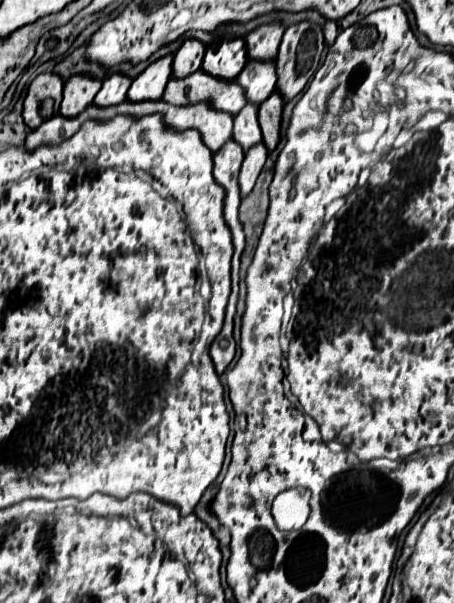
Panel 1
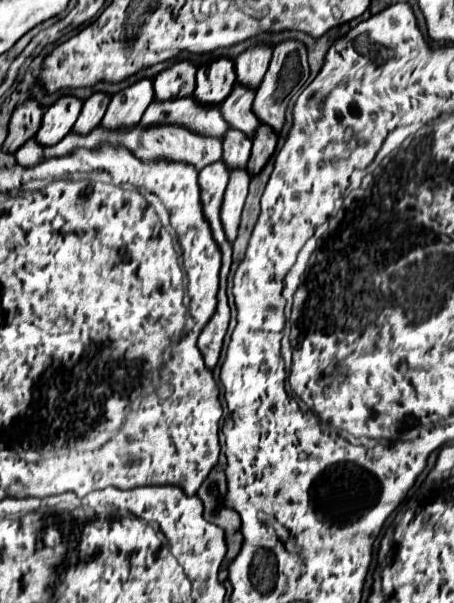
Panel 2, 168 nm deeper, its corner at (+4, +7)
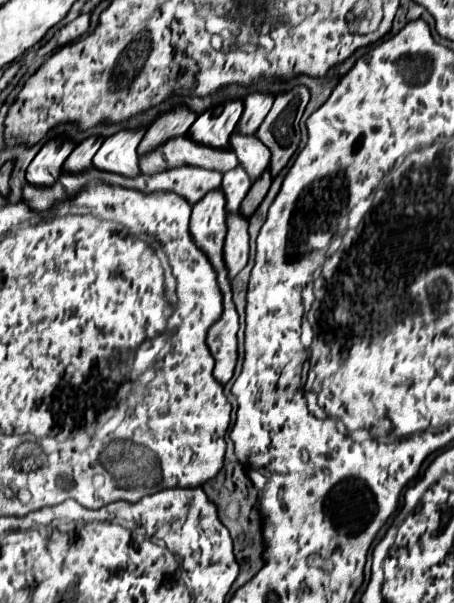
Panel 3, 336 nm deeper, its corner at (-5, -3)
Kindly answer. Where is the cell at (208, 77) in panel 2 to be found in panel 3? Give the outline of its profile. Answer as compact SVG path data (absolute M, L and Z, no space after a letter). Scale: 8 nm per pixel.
M230 100L222 106L220 112L204 112L192 124L188 136L208 148L224 150L230 146L230 134L234 132L240 116L242 116L242 100Z

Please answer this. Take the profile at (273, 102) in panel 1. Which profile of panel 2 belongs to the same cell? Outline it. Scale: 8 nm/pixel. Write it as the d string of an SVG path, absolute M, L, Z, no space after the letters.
M261 124L253 136L253 150L247 162L251 174L257 174L265 166L265 162L275 152L275 146L277 146L277 132L271 126L267 128L267 124Z

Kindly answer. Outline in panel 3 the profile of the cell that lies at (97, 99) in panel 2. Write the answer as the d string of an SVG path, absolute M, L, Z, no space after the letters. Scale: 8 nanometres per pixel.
M86 138L84 142L80 142L74 150L72 150L72 154L66 158L66 162L64 162L64 172L68 172L68 174L80 174L80 172L84 172L84 170L88 170L90 168L90 164L92 164L92 158L94 158L94 154L98 152L98 148L102 146L102 138Z

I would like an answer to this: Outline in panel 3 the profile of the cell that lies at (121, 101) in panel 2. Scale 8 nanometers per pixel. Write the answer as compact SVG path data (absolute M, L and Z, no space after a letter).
M120 130L114 136L106 138L100 150L96 152L92 166L104 172L124 174L134 178L140 174L138 168L138 144L144 136L144 130Z

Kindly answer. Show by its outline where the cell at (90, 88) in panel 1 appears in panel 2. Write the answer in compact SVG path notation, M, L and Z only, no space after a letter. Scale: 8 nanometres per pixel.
M61 96L53 106L47 108L35 138L41 144L57 144L73 128L81 112L81 104L83 102L75 96Z

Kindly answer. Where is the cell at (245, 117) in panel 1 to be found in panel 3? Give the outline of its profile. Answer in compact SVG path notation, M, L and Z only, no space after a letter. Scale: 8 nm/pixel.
M240 166L236 170L230 170L228 174L224 174L222 180L222 192L226 196L226 212L232 214L240 208L240 202L244 200L244 194L250 190L252 182L248 178L248 174L244 174L244 170L240 170Z

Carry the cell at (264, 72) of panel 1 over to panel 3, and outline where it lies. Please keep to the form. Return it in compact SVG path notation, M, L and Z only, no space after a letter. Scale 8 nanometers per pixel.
M232 134L232 150L238 156L238 164L246 170L250 180L258 180L260 174L268 168L270 150L258 138L240 138L240 134Z

